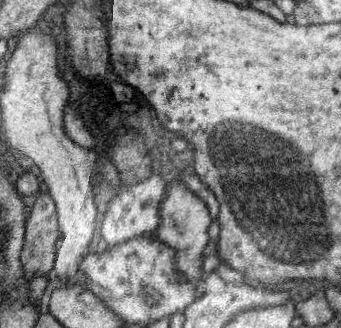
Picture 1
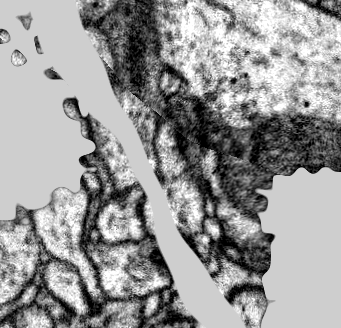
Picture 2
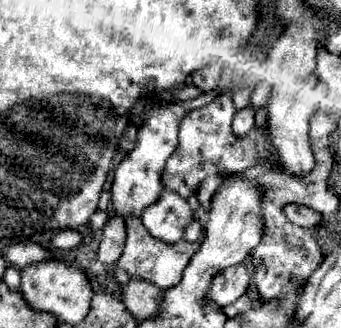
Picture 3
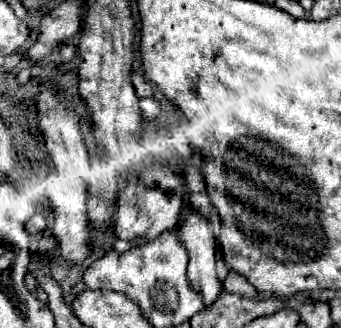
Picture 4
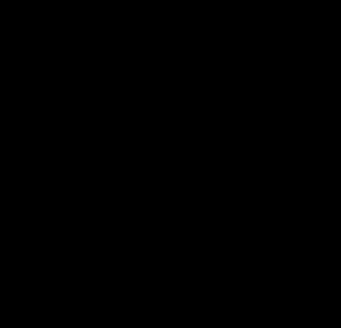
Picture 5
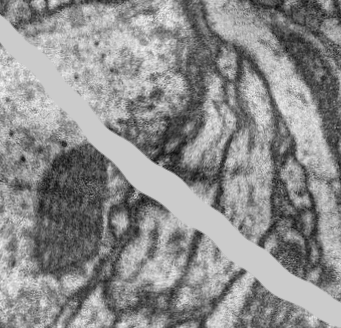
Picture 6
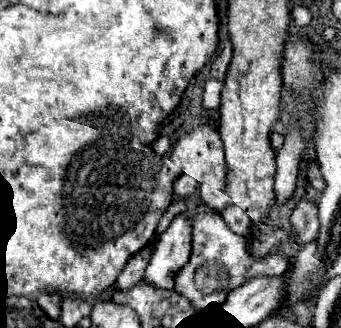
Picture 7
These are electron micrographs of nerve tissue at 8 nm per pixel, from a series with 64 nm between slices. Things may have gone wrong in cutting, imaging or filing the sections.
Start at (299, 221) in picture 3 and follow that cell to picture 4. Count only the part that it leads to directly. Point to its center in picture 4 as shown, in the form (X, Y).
(36, 224)

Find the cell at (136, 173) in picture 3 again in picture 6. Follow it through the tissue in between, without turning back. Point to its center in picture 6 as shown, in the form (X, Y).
(92, 325)

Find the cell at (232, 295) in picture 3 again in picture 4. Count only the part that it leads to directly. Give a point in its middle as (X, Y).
(112, 317)

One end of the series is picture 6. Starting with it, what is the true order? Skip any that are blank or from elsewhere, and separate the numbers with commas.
6, 7, 4, 1, 2, 3

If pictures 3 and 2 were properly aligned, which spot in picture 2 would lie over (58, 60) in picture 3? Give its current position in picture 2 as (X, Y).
(333, 90)

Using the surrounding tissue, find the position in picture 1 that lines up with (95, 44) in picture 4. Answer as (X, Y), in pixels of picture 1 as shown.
(74, 12)

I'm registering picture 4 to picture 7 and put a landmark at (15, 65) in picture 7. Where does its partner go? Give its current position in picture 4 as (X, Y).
(331, 101)

